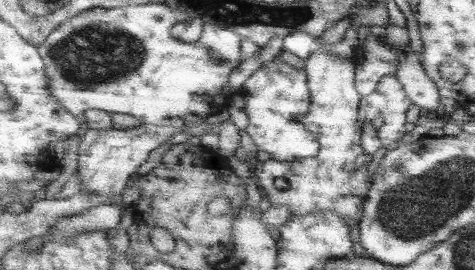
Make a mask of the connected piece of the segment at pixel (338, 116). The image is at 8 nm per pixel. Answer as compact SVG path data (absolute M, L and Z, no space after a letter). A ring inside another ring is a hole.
M318 44L316 52L304 60L304 68L310 78L310 94L314 98L310 114L304 122L306 128L322 142L320 156L304 158L292 164L270 158L268 162L258 162L254 176L272 206L288 206L292 214L300 216L320 210L336 210L350 222L350 226L356 226L362 222L368 192L372 190L370 162L374 156L366 156L362 146L364 124L360 118L360 106L364 96L358 92L358 64L354 58L340 58L334 52L334 46L336 44ZM278 178L284 178L290 188L280 190L276 186Z

